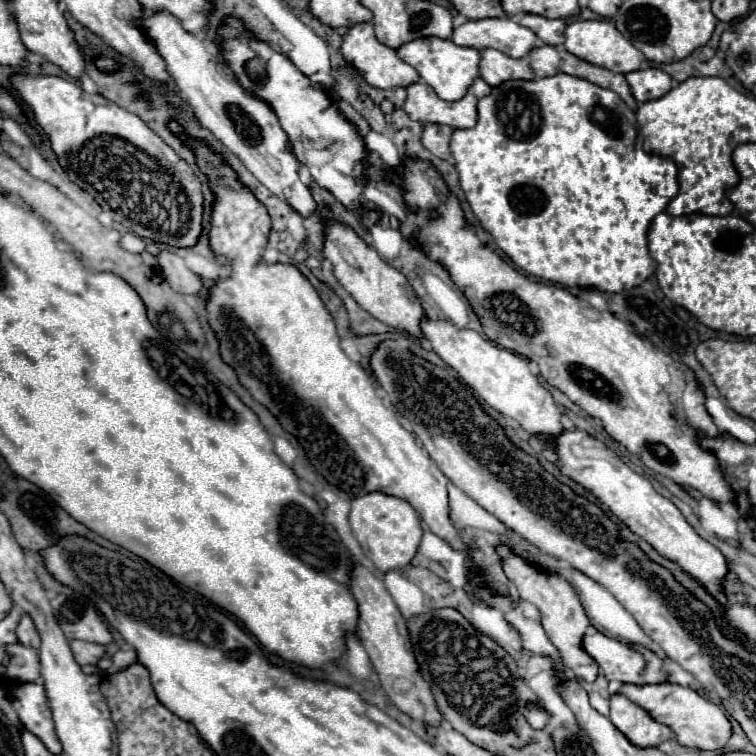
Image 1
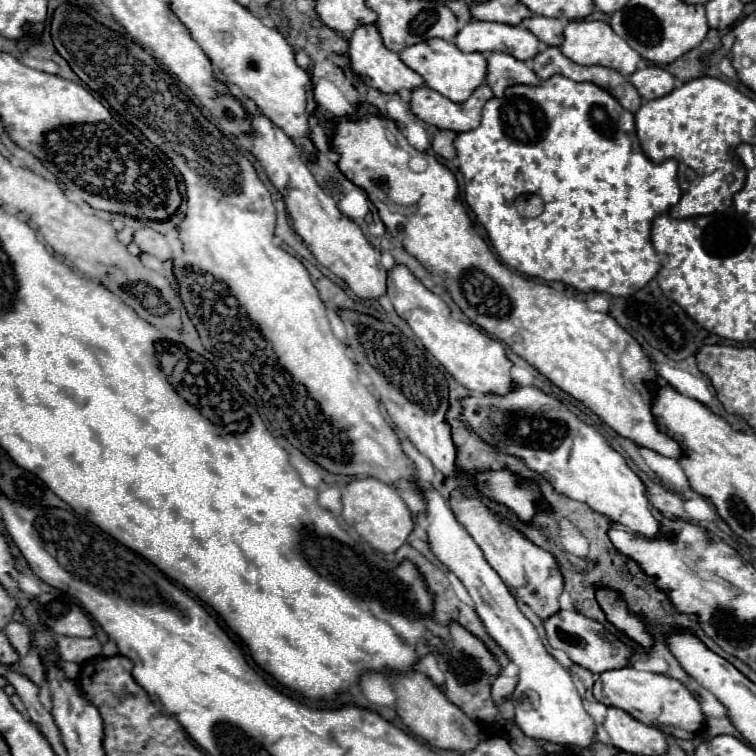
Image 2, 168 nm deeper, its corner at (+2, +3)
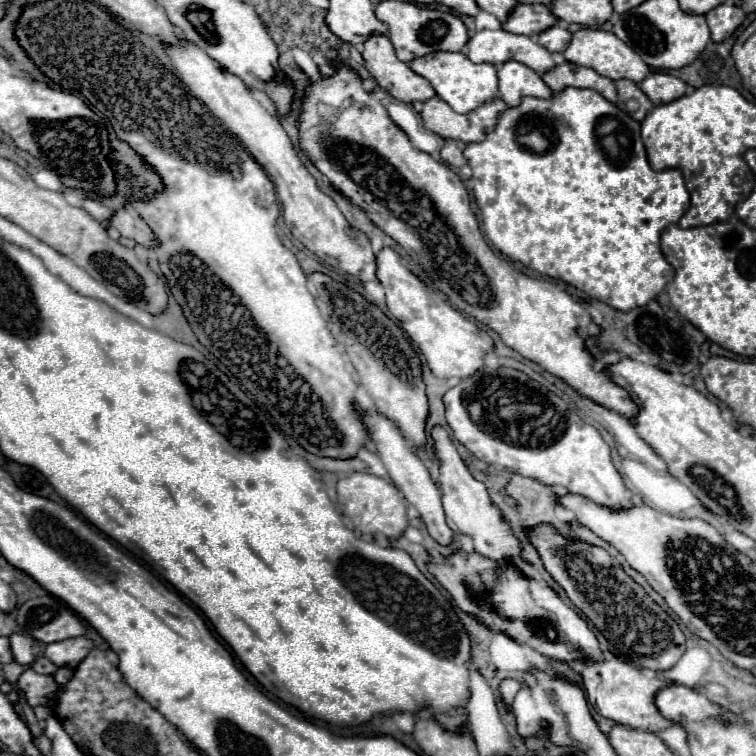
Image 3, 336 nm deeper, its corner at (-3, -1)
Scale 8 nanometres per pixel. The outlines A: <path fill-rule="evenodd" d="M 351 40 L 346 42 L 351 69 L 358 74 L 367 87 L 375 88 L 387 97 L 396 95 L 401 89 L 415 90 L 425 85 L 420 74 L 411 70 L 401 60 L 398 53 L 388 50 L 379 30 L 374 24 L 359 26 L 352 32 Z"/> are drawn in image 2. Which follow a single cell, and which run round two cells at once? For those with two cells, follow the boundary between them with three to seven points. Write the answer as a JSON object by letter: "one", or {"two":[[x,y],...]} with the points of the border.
{"A":"one"}

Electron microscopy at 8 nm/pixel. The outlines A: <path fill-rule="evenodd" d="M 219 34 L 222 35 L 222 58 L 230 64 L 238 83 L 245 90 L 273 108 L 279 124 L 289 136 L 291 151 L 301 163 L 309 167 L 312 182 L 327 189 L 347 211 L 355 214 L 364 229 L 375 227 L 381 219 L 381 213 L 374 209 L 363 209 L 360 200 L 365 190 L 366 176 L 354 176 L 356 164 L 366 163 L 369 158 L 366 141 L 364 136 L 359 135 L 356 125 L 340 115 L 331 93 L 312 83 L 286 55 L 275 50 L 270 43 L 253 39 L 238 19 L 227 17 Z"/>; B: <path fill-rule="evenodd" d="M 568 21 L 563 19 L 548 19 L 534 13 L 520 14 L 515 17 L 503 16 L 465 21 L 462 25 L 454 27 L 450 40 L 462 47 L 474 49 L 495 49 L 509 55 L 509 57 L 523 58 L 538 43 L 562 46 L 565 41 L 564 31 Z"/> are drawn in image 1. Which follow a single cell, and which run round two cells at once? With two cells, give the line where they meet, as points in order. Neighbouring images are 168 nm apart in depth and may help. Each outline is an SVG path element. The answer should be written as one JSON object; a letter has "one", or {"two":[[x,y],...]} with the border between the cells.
{"A":"one","B":{"two":[[515,20],[526,26],[537,37],[539,42]]}}

